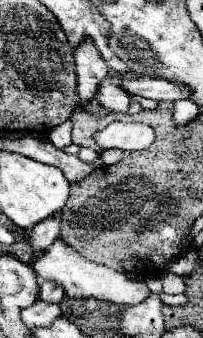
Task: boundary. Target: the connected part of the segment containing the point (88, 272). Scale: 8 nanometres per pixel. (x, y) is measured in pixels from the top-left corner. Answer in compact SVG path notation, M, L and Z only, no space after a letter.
M57 239L51 245L51 251L47 251L47 255L43 255L43 259L35 259L33 269L41 279L59 283L69 297L101 299L101 301L109 301L109 303L125 305L125 307L135 307L137 303L143 303L149 297L149 289L143 279L139 279L135 275L125 275L125 273L113 271L113 269L93 263L93 261L87 261L61 239Z

